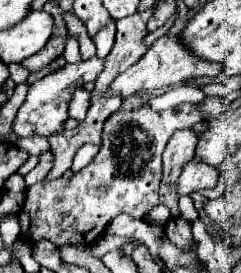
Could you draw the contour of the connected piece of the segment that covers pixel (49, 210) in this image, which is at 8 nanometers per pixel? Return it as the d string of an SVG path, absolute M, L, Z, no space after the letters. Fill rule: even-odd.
M205 97L199 105L183 103L161 113L151 107L143 107L143 115L135 115L133 111L117 111L105 123L101 151L87 167L73 173L71 179L43 179L27 187L25 203L19 213L21 237L27 241L45 237L55 245L93 245L115 215L127 213L135 219L145 219L147 213L159 205L163 169L161 155L173 131L193 127L209 115L217 117L221 113L225 113L225 105L219 97Z

